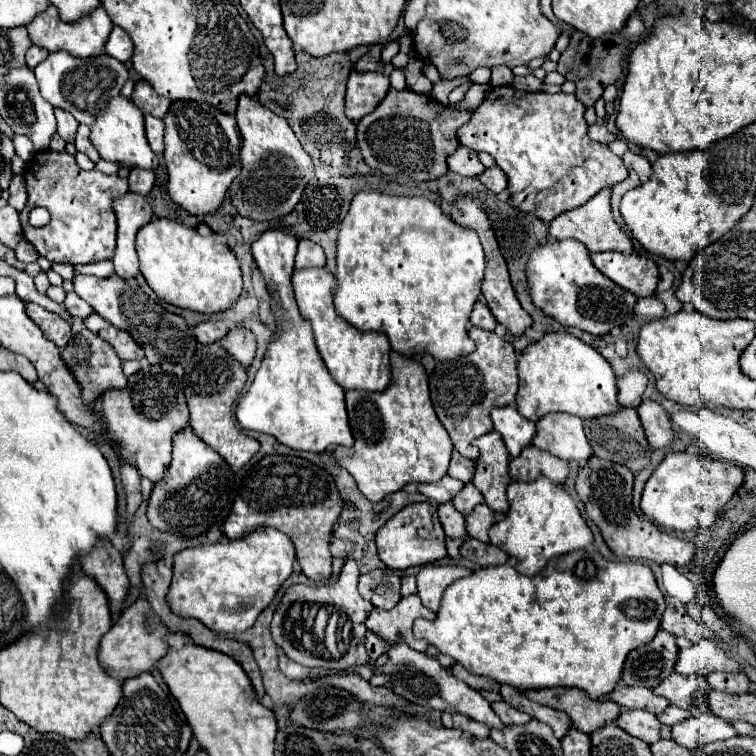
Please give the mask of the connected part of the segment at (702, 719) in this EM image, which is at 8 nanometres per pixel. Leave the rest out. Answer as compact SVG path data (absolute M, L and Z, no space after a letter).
M697 712L697 714L691 714L687 720L683 720L681 724L671 726L671 734L679 746L693 752L709 742L727 740L737 732L727 720L715 718L709 712Z

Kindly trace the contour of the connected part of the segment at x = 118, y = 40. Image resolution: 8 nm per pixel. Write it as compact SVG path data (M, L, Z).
M115 26L109 34L109 40L105 42L105 52L113 58L117 58L119 62L127 62L133 54L133 42L127 36L127 32L119 26Z

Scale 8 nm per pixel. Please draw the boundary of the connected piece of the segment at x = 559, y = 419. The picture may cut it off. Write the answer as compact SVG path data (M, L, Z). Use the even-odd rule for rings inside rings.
M547 414L537 420L533 446L547 450L563 460L587 462L593 450L583 432L583 422L573 414Z

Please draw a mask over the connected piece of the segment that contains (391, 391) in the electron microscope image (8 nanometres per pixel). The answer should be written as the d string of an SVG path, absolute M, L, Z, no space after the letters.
M391 352L391 384L383 392L347 390L347 414L355 436L351 448L335 448L335 460L351 472L359 490L373 502L401 490L409 482L437 482L447 474L453 444L435 416L425 368Z

